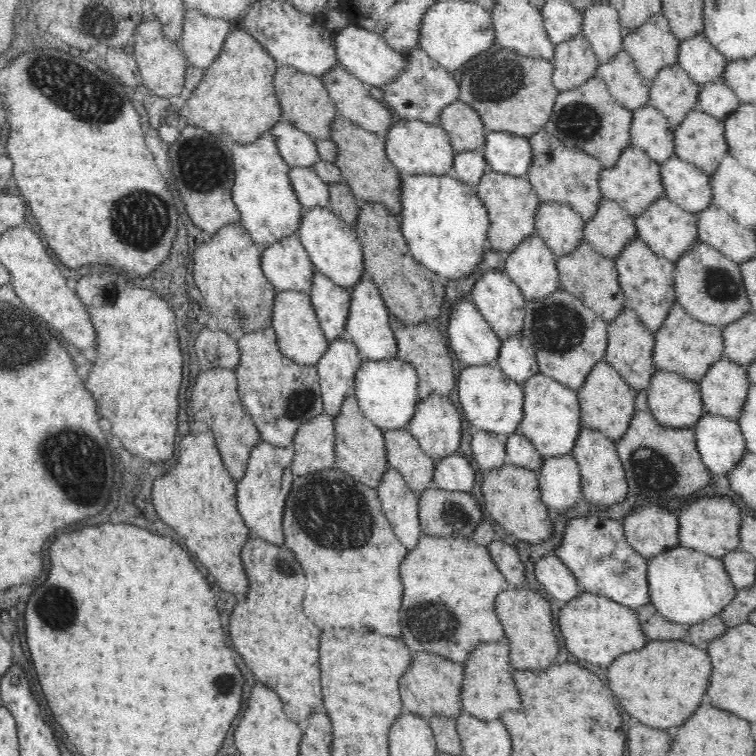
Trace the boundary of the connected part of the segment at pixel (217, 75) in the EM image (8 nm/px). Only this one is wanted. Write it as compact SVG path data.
M232 29L179 114L188 118L188 124L206 130L229 145L250 144L282 120L272 82L277 66L272 55L250 34L242 29Z

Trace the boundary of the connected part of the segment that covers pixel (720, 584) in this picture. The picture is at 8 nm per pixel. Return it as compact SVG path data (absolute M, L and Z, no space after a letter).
M682 545L668 549L666 552L660 552L658 556L647 559L646 580L647 590L650 593L650 604L657 608L657 612L664 619L689 626L700 624L704 620L719 615L722 608L726 608L726 604L730 604L730 600L736 596L737 590L720 558L714 558L706 553Z

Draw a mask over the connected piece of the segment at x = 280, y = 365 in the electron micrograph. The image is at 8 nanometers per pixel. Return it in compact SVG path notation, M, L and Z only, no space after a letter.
M272 327L240 334L236 337L236 343L239 347L239 364L234 372L238 384L238 393L246 412L253 420L262 440L280 448L290 447L300 424L312 420L319 414L324 414L317 367L314 365L300 365L286 357L277 346L277 337Z

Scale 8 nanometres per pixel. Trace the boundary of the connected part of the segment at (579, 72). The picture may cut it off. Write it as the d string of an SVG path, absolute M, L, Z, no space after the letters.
M581 33L555 45L552 83L559 91L572 89L595 76L600 64L588 39Z

